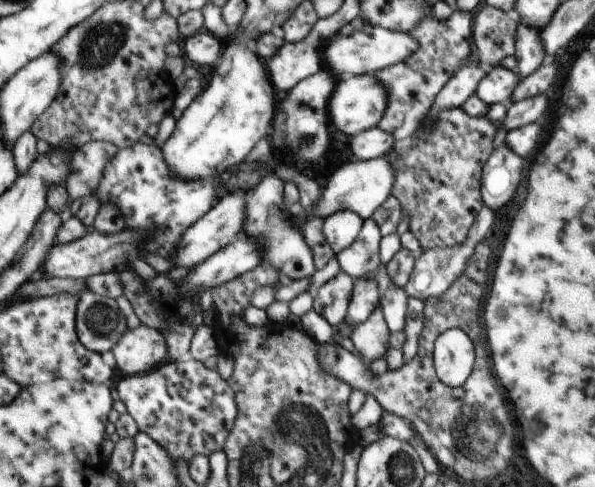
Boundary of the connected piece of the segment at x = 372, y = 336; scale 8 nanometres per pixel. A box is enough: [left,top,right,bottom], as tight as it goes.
[350,307,390,363]

